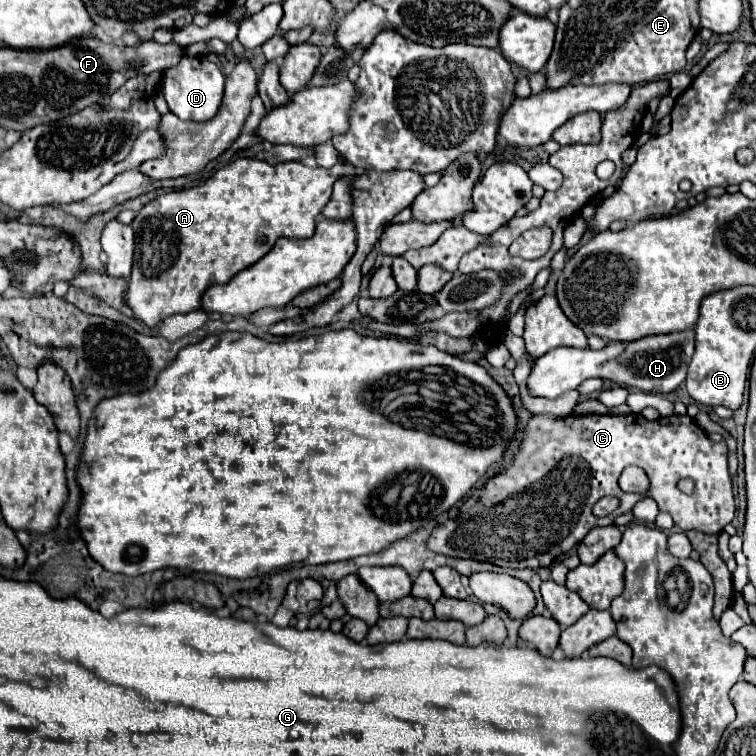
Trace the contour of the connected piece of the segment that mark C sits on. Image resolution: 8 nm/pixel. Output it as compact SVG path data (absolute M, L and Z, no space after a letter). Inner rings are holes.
M552 414L532 416L526 426L526 436L520 450L514 454L514 464L504 468L498 476L488 480L488 484L476 490L460 508L460 516L450 520L444 526L438 526L430 540L428 548L454 556L454 558L476 558L488 560L498 566L508 568L542 568L552 564L560 554L566 554L574 548L590 528L614 524L614 518L632 510L640 500L640 494L628 494L618 486L618 478L626 466L642 468L650 478L648 496L652 496L662 512L668 512L674 518L674 524L680 530L698 530L704 534L720 534L722 528L734 518L734 494L732 494L732 476L728 470L728 448L726 442L712 442L706 432L694 424L690 416L666 416L658 420L646 420L642 414L626 416L566 416L558 418ZM680 478L694 480L694 492L688 496L678 490L676 482ZM616 496L622 500L620 508L604 518L592 514L592 506L604 498Z

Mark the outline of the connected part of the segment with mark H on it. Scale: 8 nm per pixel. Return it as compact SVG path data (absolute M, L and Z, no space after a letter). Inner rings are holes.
M694 330L644 336L634 342L608 342L602 350L592 348L554 348L540 356L532 366L528 388L532 396L558 398L560 394L578 388L588 378L602 378L616 384L626 384L642 392L672 392L684 380L694 354Z

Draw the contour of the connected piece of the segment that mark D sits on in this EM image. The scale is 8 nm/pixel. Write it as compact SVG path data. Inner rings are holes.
M182 58L174 68L168 68L162 82L162 94L170 106L170 110L180 116L180 120L204 122L212 120L222 104L224 94L224 76L220 68L206 58Z

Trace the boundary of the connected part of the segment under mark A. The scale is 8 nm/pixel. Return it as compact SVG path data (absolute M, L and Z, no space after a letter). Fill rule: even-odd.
M236 158L220 168L202 186L160 194L148 202L132 220L134 266L126 302L146 326L156 326L172 314L188 314L200 308L200 298L210 284L226 284L236 272L258 262L272 250L278 238L310 238L316 218L328 204L334 180L354 176L352 164L338 162L332 168L308 168L302 162L282 162L276 166L258 158Z

